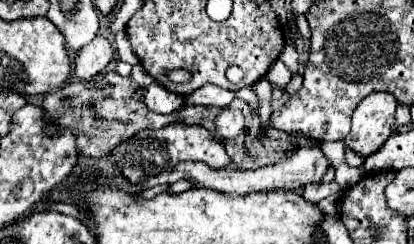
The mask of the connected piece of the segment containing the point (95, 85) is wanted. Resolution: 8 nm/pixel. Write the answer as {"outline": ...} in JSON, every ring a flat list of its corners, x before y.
{"outline":[[118,72,98,74,92,80,78,80,72,84,66,84,64,88,46,94,42,110,52,126,52,130,58,128,70,128,76,136,78,150,88,158,102,158,110,154,110,150,126,140,138,134,140,130,158,130,166,124,176,122,176,114,180,116,180,122,186,124,202,124,210,132,214,132,214,118,218,116,218,108,206,108,206,106,184,106,178,112,172,114,156,114,148,110,142,102,142,88,132,80,124,78]]}

